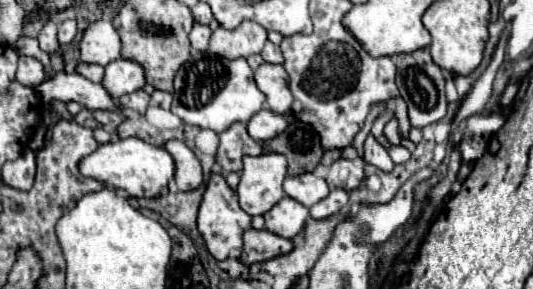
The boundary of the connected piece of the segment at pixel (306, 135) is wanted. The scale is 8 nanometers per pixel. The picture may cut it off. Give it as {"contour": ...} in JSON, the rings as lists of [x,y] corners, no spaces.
{"contour":[[[290,117],[290,125],[284,133],[264,143],[268,153],[282,153],[288,159],[288,175],[300,175],[314,171],[322,159],[322,145],[318,133]]]}

